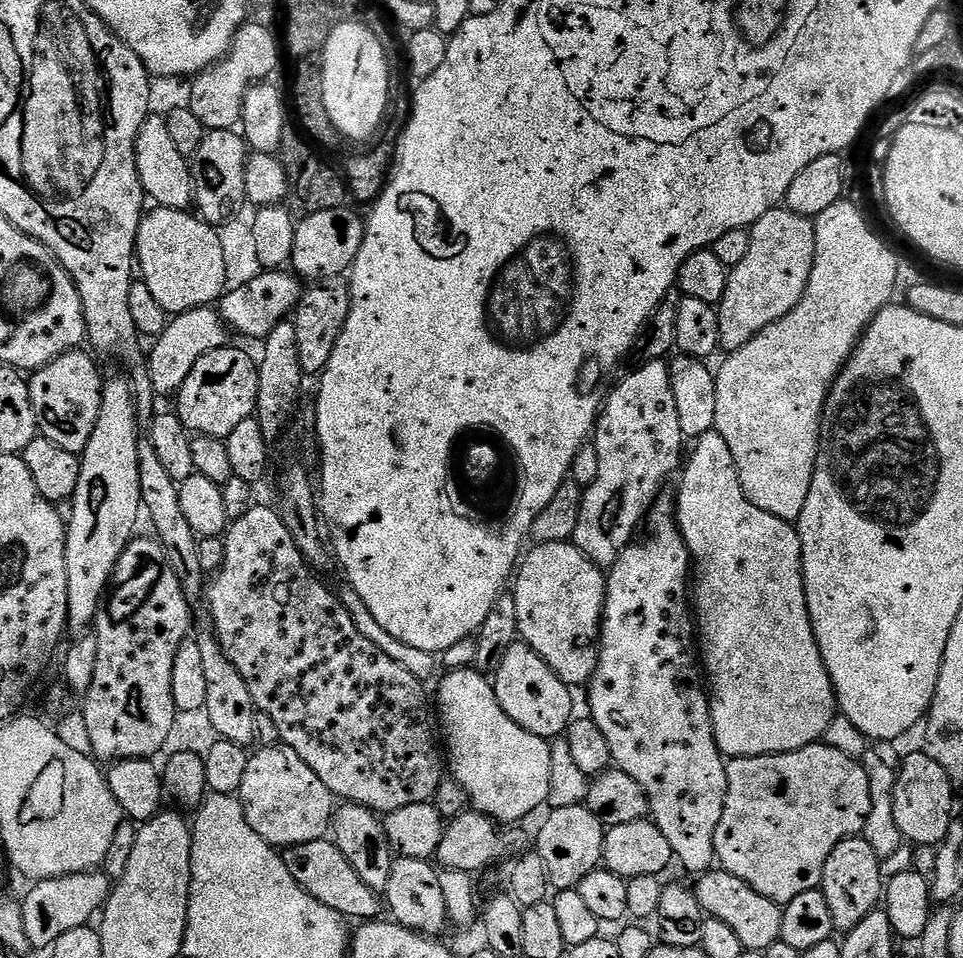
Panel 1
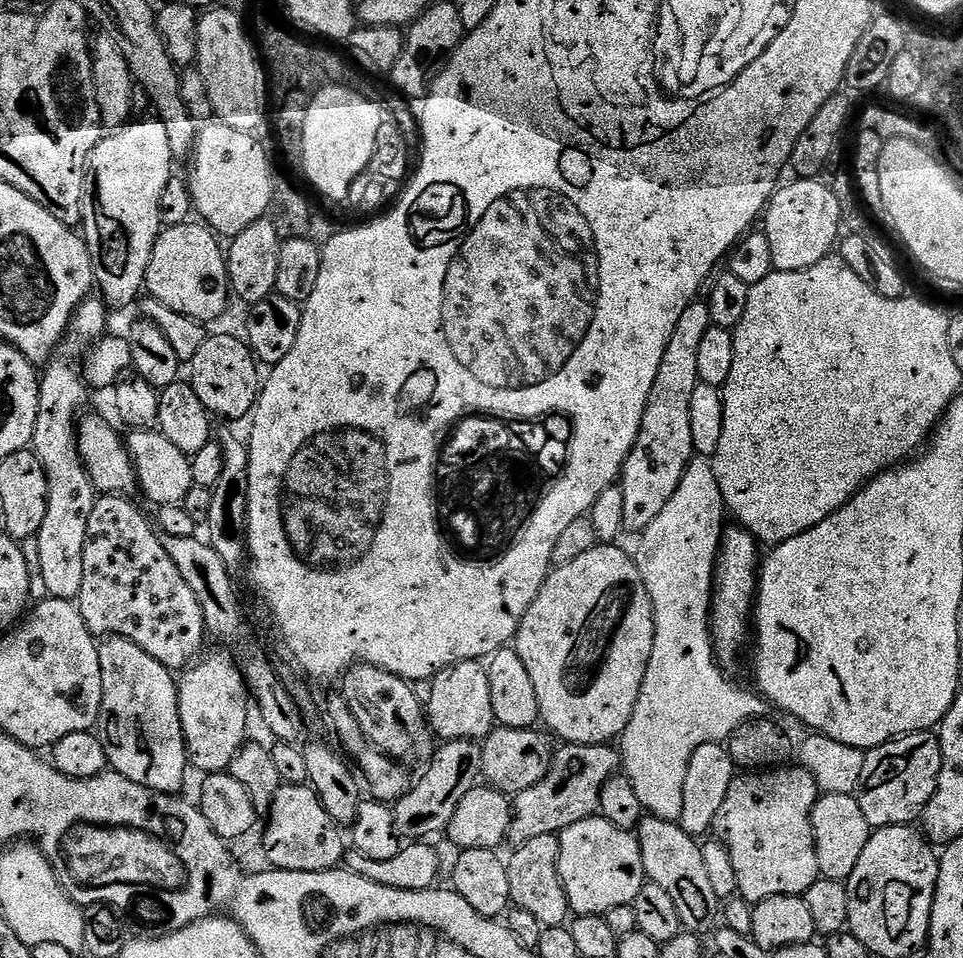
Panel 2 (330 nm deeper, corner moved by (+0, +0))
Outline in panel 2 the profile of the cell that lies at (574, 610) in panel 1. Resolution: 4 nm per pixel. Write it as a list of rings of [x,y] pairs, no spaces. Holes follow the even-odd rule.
[[[600,544],[574,558],[574,562],[566,562],[566,566],[553,567],[544,579],[542,590],[538,590],[538,598],[526,610],[514,641],[518,658],[522,658],[534,681],[543,727],[553,737],[561,736],[561,741],[569,744],[608,744],[620,738],[634,714],[654,636],[650,594],[646,594],[635,559],[629,553],[627,556],[620,546]]]

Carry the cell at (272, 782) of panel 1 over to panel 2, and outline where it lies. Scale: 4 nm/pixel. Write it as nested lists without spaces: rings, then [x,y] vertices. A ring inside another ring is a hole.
[[[281,783],[278,794],[274,794],[274,806],[266,817],[268,825],[264,828],[264,852],[273,869],[281,872],[329,872],[331,868],[341,867],[346,851],[346,836],[341,825],[326,814],[326,806],[318,798],[318,794],[308,784]]]

